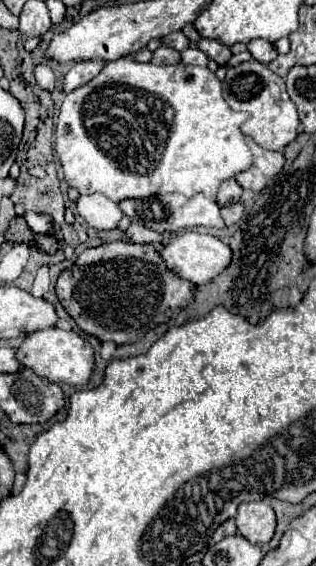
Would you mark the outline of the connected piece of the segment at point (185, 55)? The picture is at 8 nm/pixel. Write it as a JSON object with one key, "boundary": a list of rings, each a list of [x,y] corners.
{"boundary":[[[186,49],[182,51],[182,63],[192,63],[192,65],[206,65],[206,53],[200,49]]]}

